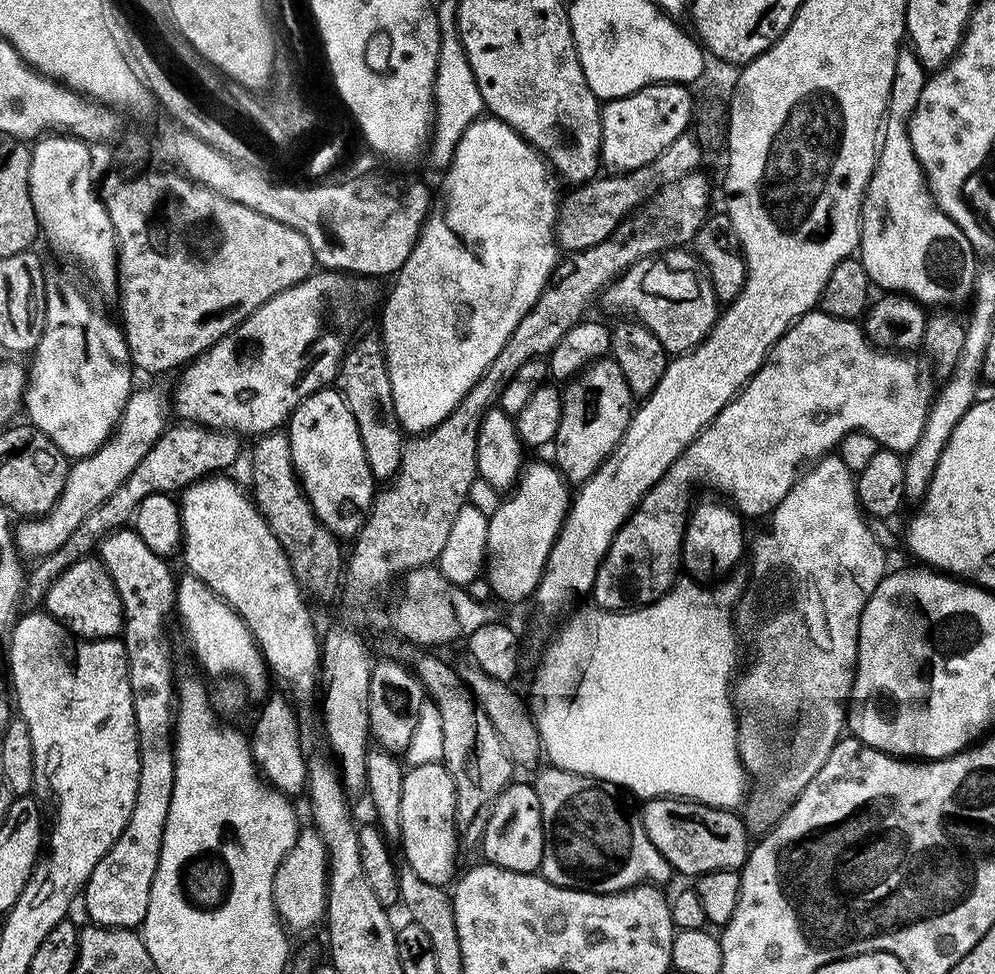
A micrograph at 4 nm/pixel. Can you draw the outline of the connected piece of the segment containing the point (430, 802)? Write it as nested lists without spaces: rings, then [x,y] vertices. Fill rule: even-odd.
[[[443,763],[409,767],[402,782],[402,818],[399,839],[404,840],[403,859],[423,882],[447,885],[456,868],[456,787],[442,786]]]

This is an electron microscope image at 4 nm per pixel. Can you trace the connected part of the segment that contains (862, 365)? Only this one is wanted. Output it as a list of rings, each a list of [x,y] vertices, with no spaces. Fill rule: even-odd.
[[[813,310],[801,316],[799,320],[788,325],[788,329],[782,334],[782,338],[768,351],[764,358],[763,366],[748,379],[747,384],[736,393],[735,398],[709,422],[700,435],[693,440],[692,445],[678,457],[673,464],[668,467],[666,474],[645,494],[640,500],[639,506],[635,508],[632,515],[621,527],[624,532],[624,607],[627,610],[636,607],[644,607],[652,604],[660,596],[672,588],[677,583],[679,573],[682,568],[682,553],[684,550],[684,525],[688,522],[690,509],[693,507],[692,488],[699,484],[709,484],[716,492],[721,492],[721,497],[727,498],[730,504],[741,517],[764,516],[771,517],[773,510],[786,498],[786,494],[796,485],[798,477],[805,466],[811,465],[822,456],[827,456],[839,445],[844,436],[851,432],[865,432],[870,438],[877,441],[881,449],[888,449],[899,454],[907,454],[918,442],[922,435],[923,427],[926,426],[928,409],[930,405],[930,392],[928,396],[928,384],[920,377],[920,368],[912,361],[913,357],[908,354],[901,354],[895,350],[881,350],[872,343],[864,334],[863,327],[857,321],[843,320],[827,316],[825,312]]]

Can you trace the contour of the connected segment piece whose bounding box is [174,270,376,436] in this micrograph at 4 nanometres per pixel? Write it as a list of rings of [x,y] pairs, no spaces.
[[[318,270],[268,299],[233,332],[223,336],[181,371],[183,374],[174,392],[177,417],[185,423],[234,431],[240,436],[268,435],[281,429],[299,404],[299,397],[294,394],[300,376],[322,356],[341,361],[350,342],[347,330],[354,320],[353,315],[373,300],[374,284],[369,277],[354,279],[338,271]]]

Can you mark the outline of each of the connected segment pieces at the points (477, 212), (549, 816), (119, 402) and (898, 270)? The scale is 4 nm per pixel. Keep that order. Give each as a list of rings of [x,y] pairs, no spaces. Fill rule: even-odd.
[[[491,114],[481,115],[462,134],[456,143],[452,161],[448,163],[443,173],[444,185],[440,188],[440,197],[435,197],[434,203],[424,221],[423,228],[413,246],[410,256],[401,266],[400,271],[391,281],[392,289],[388,292],[388,301],[384,304],[384,313],[380,316],[380,331],[378,336],[383,343],[385,364],[388,367],[390,390],[393,391],[393,404],[396,412],[412,412],[412,416],[442,416],[446,417],[459,406],[466,394],[474,386],[484,372],[487,371],[499,351],[506,345],[507,339],[514,334],[515,327],[527,312],[531,310],[538,298],[543,294],[552,272],[558,261],[558,245],[556,238],[556,220],[558,211],[558,196],[556,198],[557,177],[547,160],[536,149],[524,141],[519,134],[506,122],[496,119]]]
[[[555,766],[547,767],[541,767],[534,779],[544,827],[544,853],[539,875],[554,886],[578,888],[582,892],[622,892],[628,888],[637,888],[640,884],[664,886],[668,879],[673,879],[670,862],[658,854],[658,846],[650,842],[644,823],[640,821],[640,812],[632,809],[620,797],[623,796],[621,789],[593,776],[583,776]]]
[[[45,267],[44,270],[44,297],[46,298],[46,314],[44,315],[44,329],[42,330],[42,338],[38,342],[35,352],[31,353],[30,360],[32,365],[27,365],[27,384],[24,388],[23,411],[28,411],[27,423],[41,431],[42,434],[49,439],[67,458],[79,458],[94,454],[102,445],[112,437],[116,431],[116,424],[120,421],[120,415],[124,413],[126,402],[131,398],[134,391],[132,385],[132,372],[134,373],[134,365],[130,354],[128,353],[128,339],[124,337],[121,325],[115,319],[112,320],[108,316],[103,316],[90,301],[84,297],[84,292],[63,272],[60,268]]]
[[[911,50],[901,51],[900,57],[896,59],[896,73],[888,99],[888,110],[882,121],[876,165],[868,189],[864,192],[864,205],[860,211],[858,258],[873,285],[885,293],[898,292],[925,306],[954,306],[950,304],[960,304],[973,295],[978,257],[973,252],[966,234],[962,234],[956,223],[936,204],[936,199],[928,188],[928,180],[910,146],[908,116],[918,102],[918,94],[922,94],[925,79],[926,70],[921,67],[914,53]]]

